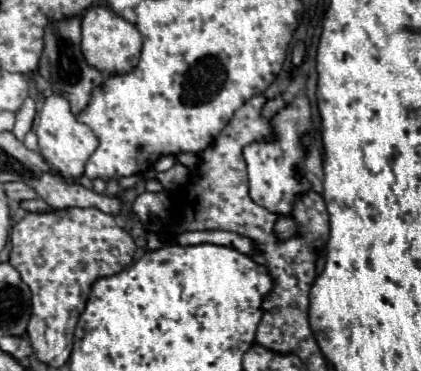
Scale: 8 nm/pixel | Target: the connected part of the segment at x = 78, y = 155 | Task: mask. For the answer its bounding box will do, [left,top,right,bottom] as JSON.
[36,94,98,180]

